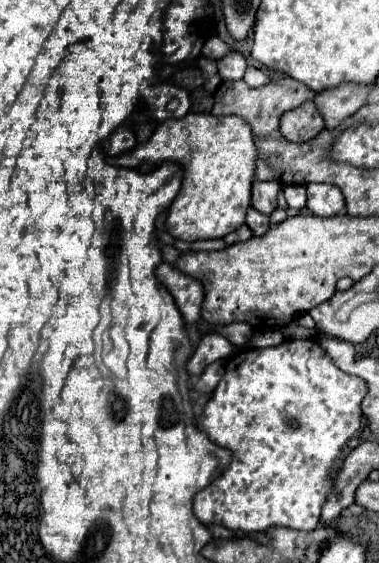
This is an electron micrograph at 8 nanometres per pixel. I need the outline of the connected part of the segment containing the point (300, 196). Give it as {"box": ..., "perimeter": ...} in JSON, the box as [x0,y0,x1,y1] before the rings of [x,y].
{"box":[284,187,306,209],"perimeter":[[[286,187],[284,197],[288,201],[288,207],[292,207],[292,209],[306,207],[306,187]]]}

